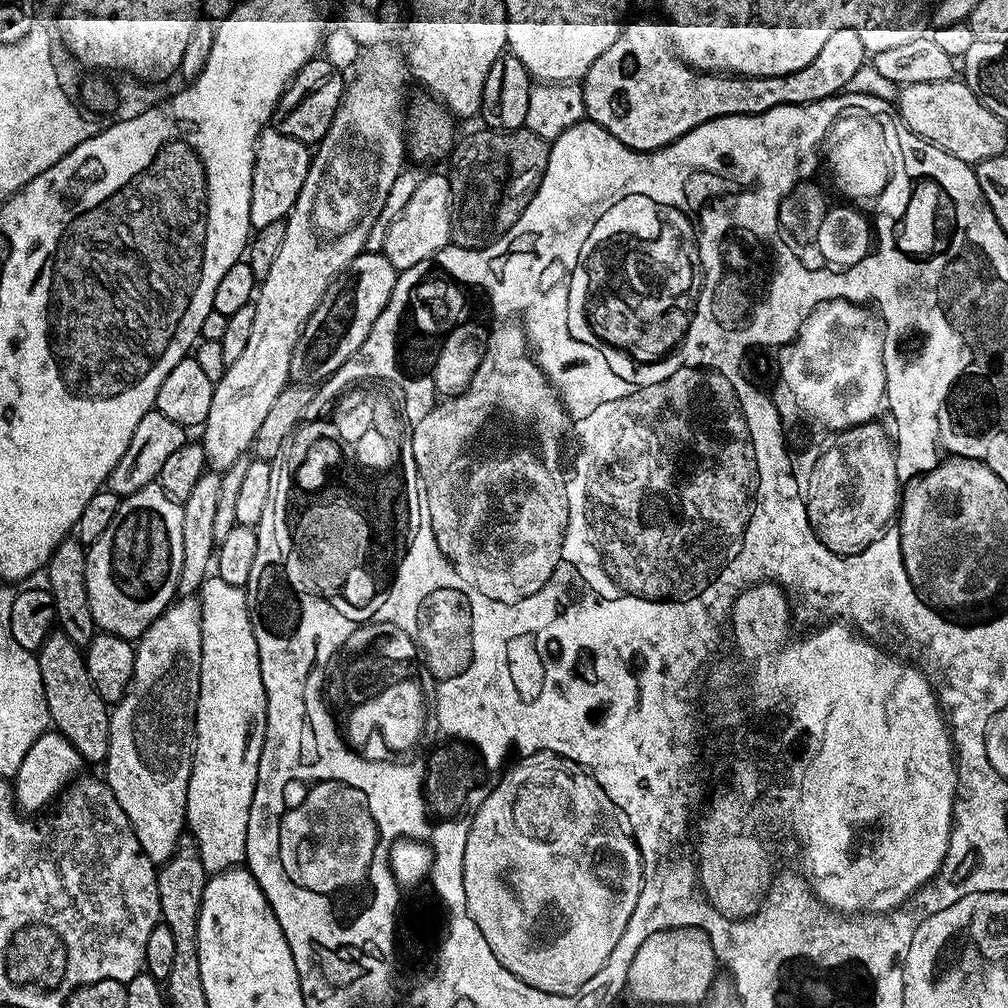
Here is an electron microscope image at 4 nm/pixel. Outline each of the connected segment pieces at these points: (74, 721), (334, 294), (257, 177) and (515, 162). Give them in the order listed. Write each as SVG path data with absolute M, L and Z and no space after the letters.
M53 630L44 640L36 656L42 674L42 686L46 694L46 706L51 727L65 736L78 750L81 761L103 765L110 750L109 705L94 690L90 674L86 670L85 653L66 634Z
M365 250L353 258L352 267L344 278L348 280L341 279L333 284L304 323L302 338L296 343L290 362L290 377L295 383L319 385L356 355L362 342L366 342L374 322L378 322L378 314L382 314L386 302L390 302L397 275L398 269L384 257L383 251Z
M275 130L260 133L256 139L254 174L250 186L250 222L253 229L265 228L274 222L284 220L291 212L302 190L302 182L306 182L309 159L309 145L294 138L286 138L286 134Z
M516 128L513 132L483 131L472 132L465 140L463 137L450 153L452 169L447 169L446 175L452 195L451 243L458 248L485 248L493 240L504 236L506 230L510 230L510 226L518 222L522 210L526 210L548 165L549 141L534 134L529 128Z

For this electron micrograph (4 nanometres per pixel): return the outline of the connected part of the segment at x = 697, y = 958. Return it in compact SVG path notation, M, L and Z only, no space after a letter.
M696 924L662 926L662 928L656 928L656 936L648 936L648 940L644 940L640 954L630 958L628 968L632 971L632 977L636 982L646 982L646 986L652 992L652 1006L655 1006L660 1000L662 1000L662 1006L667 1000L674 1002L708 1000L710 992L714 992L714 988L716 988L716 976L712 980L710 980L710 976L716 974L718 964L726 962L722 958L712 960L712 954L714 954L714 940L708 934L708 930L704 930L702 926L696 926Z

